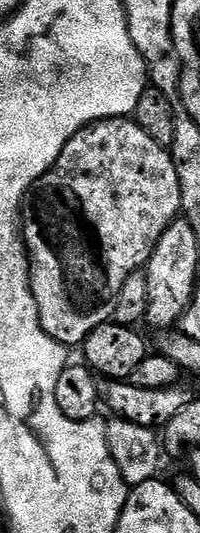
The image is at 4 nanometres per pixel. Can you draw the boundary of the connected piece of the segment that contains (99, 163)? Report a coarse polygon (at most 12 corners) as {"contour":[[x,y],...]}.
{"contour":[[134,119],[73,134],[27,191],[39,325],[79,346],[182,211]]}

